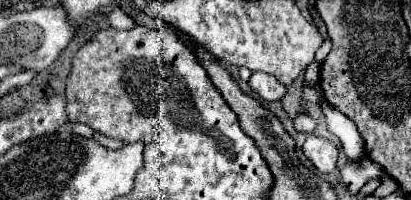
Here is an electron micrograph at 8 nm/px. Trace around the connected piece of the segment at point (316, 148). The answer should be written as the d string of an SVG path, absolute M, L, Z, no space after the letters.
M309 136L303 146L303 154L315 164L321 174L329 174L337 166L339 146L327 138Z

